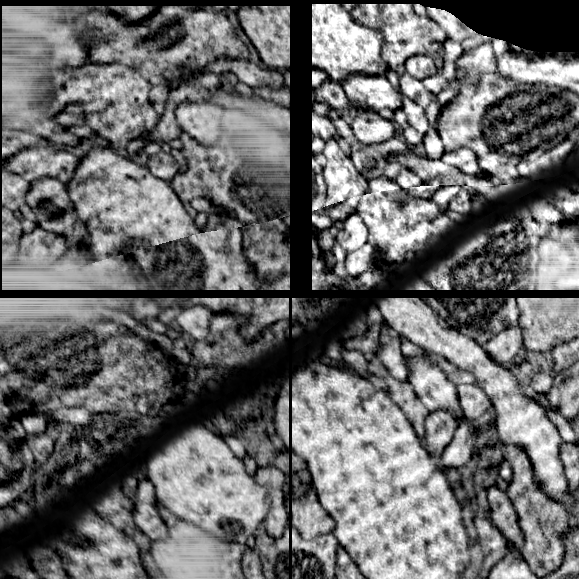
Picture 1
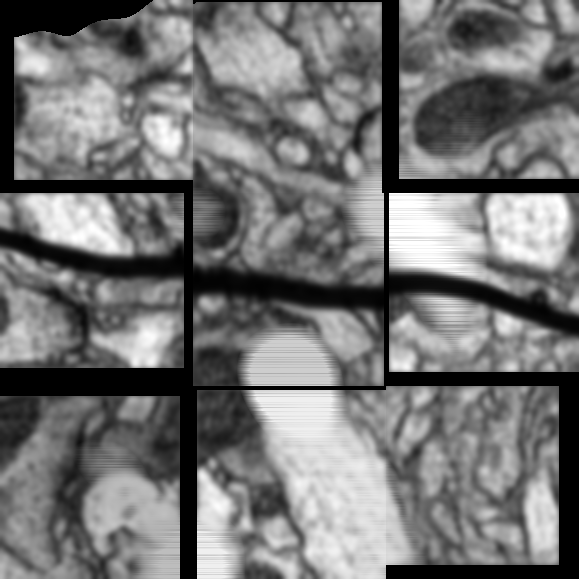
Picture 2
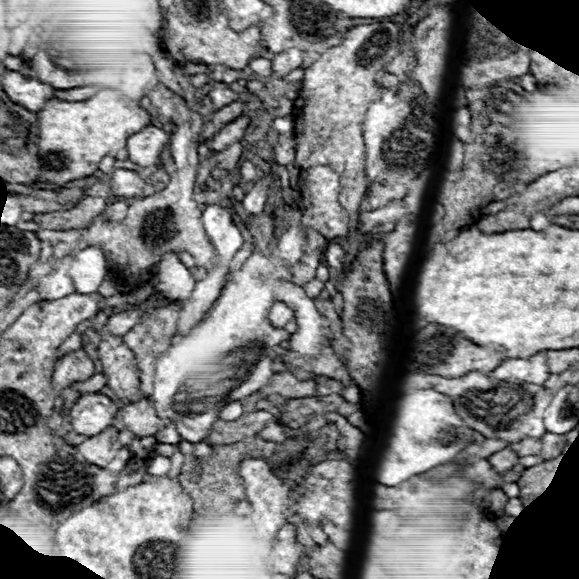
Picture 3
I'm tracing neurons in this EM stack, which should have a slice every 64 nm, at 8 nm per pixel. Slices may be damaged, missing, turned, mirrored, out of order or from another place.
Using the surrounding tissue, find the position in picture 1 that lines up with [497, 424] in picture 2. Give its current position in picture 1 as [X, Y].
[555, 431]

